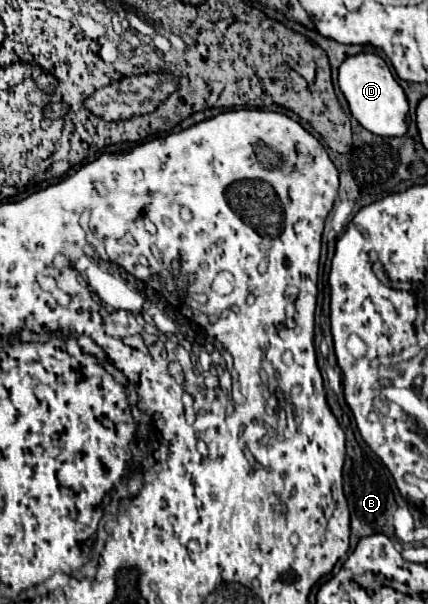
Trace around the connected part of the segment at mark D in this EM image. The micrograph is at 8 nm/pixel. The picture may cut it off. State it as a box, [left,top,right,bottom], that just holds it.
[339,53,409,137]

